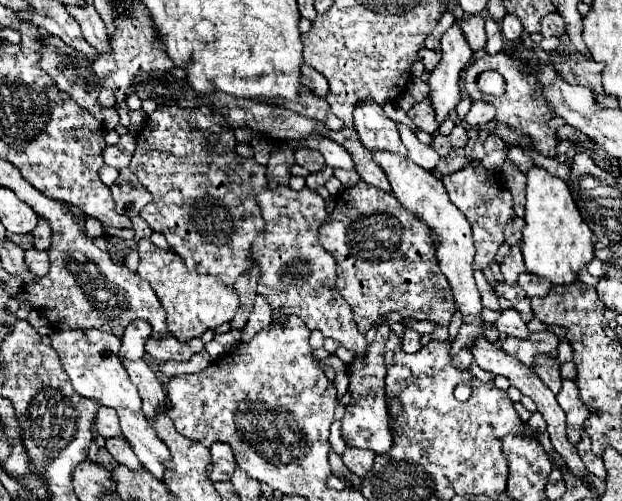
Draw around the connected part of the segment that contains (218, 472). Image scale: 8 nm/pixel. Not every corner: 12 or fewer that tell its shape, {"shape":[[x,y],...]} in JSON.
{"shape":[[213,443],[211,481],[229,481],[237,463],[225,443]]}

